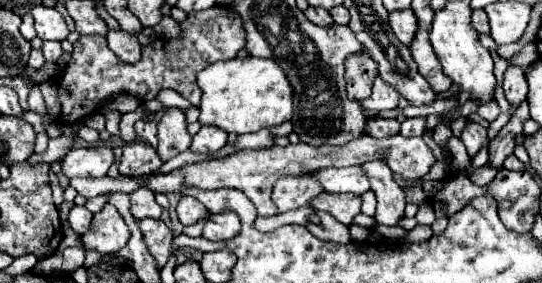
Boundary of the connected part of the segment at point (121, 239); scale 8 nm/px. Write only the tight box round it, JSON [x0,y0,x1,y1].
[82,204,130,254]

